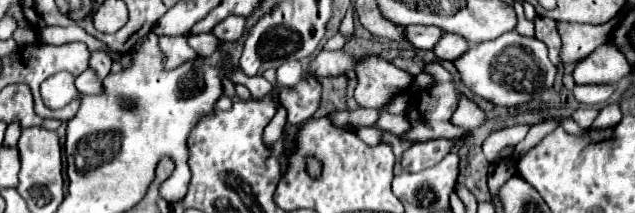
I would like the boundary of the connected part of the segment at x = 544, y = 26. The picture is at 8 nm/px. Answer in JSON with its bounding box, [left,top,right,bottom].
[536,18,560,64]

